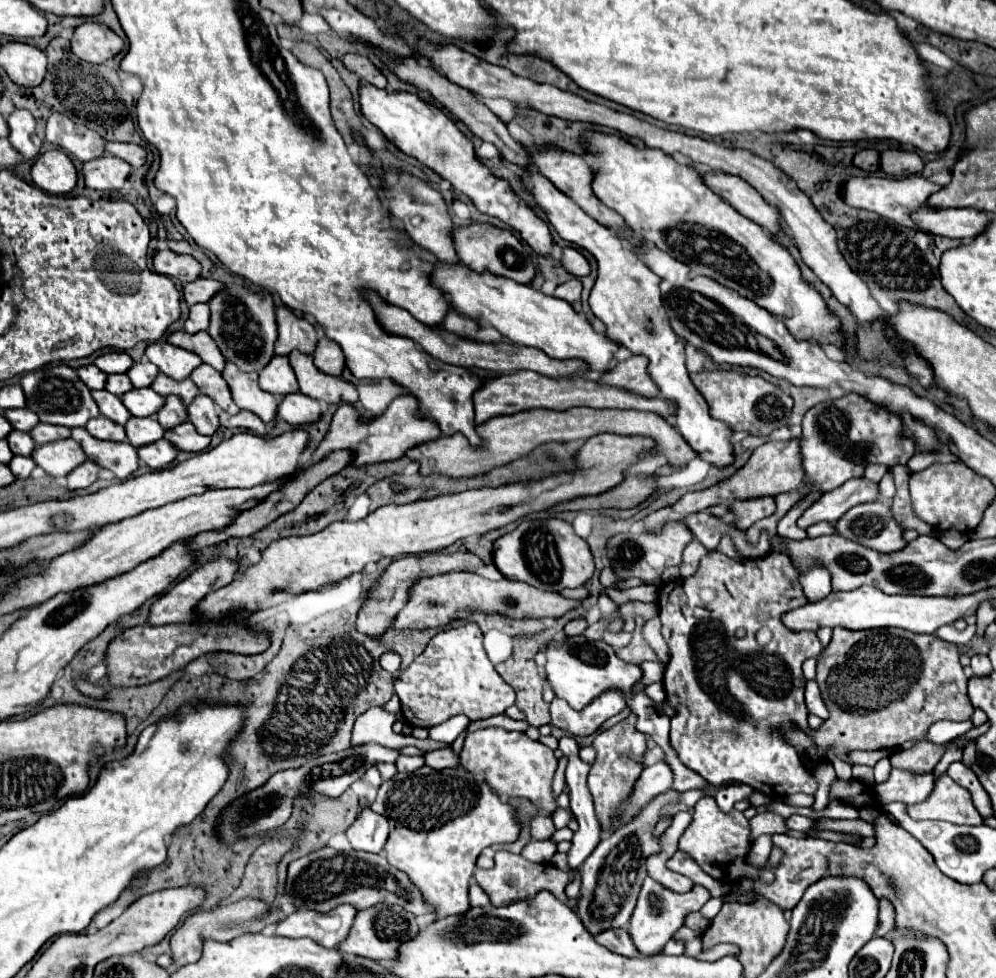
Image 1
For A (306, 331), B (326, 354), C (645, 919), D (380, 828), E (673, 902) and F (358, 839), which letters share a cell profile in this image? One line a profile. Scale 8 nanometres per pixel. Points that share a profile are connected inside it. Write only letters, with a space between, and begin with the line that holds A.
A
B
C E
D F

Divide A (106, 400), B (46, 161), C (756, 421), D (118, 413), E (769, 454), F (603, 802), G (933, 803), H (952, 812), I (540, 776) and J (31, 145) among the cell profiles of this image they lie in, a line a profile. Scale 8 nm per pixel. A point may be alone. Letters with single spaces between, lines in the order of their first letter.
A D
B
C
E
F
G H
I
J

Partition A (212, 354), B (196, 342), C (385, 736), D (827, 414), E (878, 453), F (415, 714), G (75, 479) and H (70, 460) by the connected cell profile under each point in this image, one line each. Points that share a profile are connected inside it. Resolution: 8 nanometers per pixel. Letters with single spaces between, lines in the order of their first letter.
A B
C
D E
F
G
H

